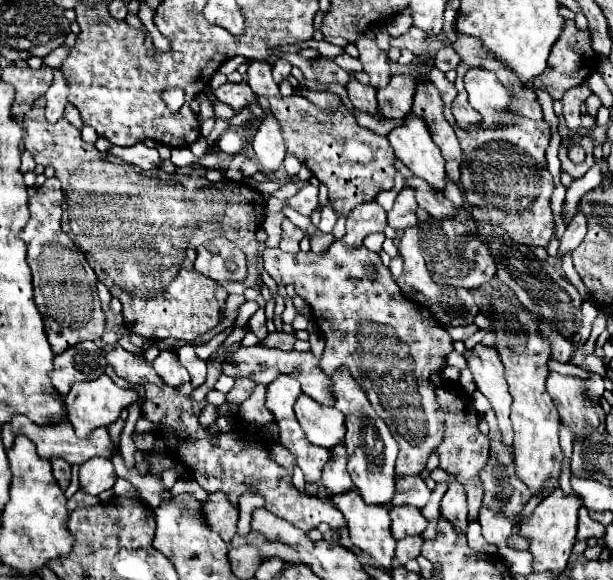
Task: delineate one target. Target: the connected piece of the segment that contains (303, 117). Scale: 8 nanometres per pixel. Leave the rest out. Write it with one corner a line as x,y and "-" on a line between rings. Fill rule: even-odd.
250,60
248,84
254,94
264,96
270,102
270,110
278,118
286,142
286,150
300,158
300,162
314,172
314,176
328,186
332,206
338,214
348,214
362,202
372,202
376,192
390,190
394,186
394,152
386,136
360,126
352,112
340,104
334,110
320,110
308,98
288,100
278,92
278,84
272,78
272,66
268,62

